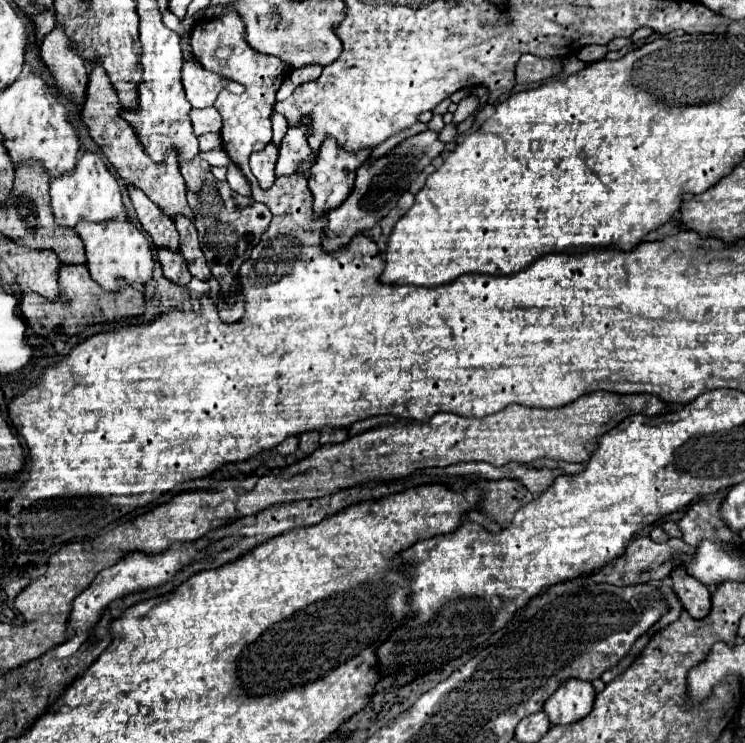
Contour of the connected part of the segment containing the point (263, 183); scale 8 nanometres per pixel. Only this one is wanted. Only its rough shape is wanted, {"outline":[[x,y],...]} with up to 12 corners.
{"outline":[[272,143],[250,157],[250,169],[262,189],[274,175],[278,149]]}

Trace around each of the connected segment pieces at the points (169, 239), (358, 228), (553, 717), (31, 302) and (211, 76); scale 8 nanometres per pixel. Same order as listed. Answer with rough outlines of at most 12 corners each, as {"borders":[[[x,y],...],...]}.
{"borders":[[[128,185],[142,229],[154,245],[178,249],[174,221],[138,187]],[[428,129],[364,163],[328,213],[326,253],[374,227],[444,149]],[[564,681],[544,703],[552,725],[576,723],[592,709],[588,681]],[[60,265],[60,297],[24,293],[42,337],[144,313],[132,285],[102,289],[86,265]],[[194,59],[184,63],[186,99],[198,109],[214,105],[224,87],[242,94],[241,84],[204,71]]]}

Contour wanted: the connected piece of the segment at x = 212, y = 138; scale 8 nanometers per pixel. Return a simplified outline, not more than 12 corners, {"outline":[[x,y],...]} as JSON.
{"outline":[[200,135],[200,151],[220,147],[220,135]]}

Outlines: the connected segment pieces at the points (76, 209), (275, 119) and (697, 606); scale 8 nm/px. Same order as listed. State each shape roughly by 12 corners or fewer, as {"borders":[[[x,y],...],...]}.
{"borders":[[[98,153],[50,179],[54,217],[108,221],[120,185]],[[272,115],[272,127],[274,127],[274,139],[278,147],[282,141],[286,129],[286,119],[282,115]],[[674,567],[672,589],[694,619],[712,609],[708,587]]]}

